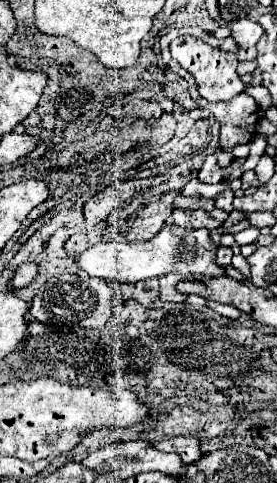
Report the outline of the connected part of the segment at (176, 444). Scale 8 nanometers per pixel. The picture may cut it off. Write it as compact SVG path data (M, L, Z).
M174 437L174 439L166 439L154 445L156 449L162 451L174 451L180 455L180 459L190 465L194 461L198 461L198 457L202 457L200 451L200 439L198 437Z

